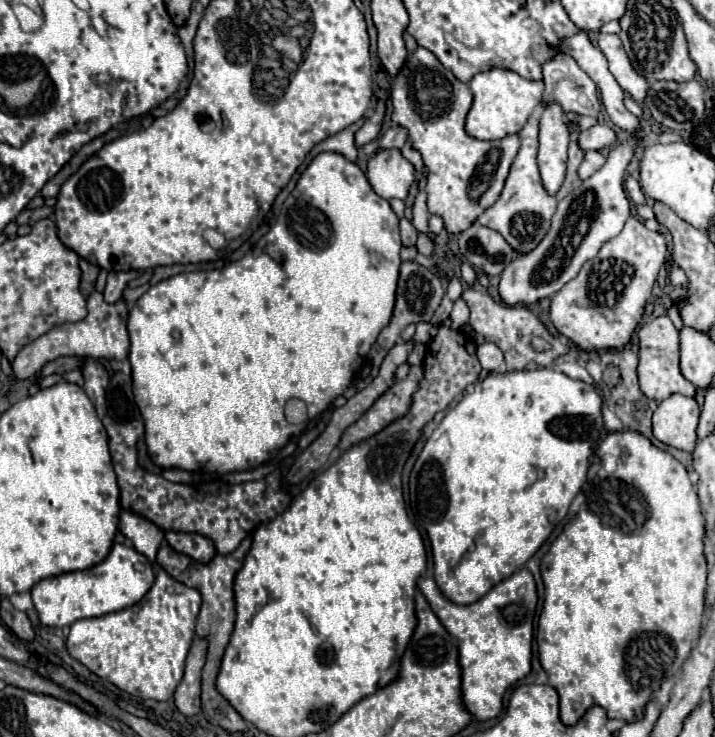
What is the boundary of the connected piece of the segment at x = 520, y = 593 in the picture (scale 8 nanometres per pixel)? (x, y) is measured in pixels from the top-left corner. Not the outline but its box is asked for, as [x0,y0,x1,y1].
[418,568,536,720]

